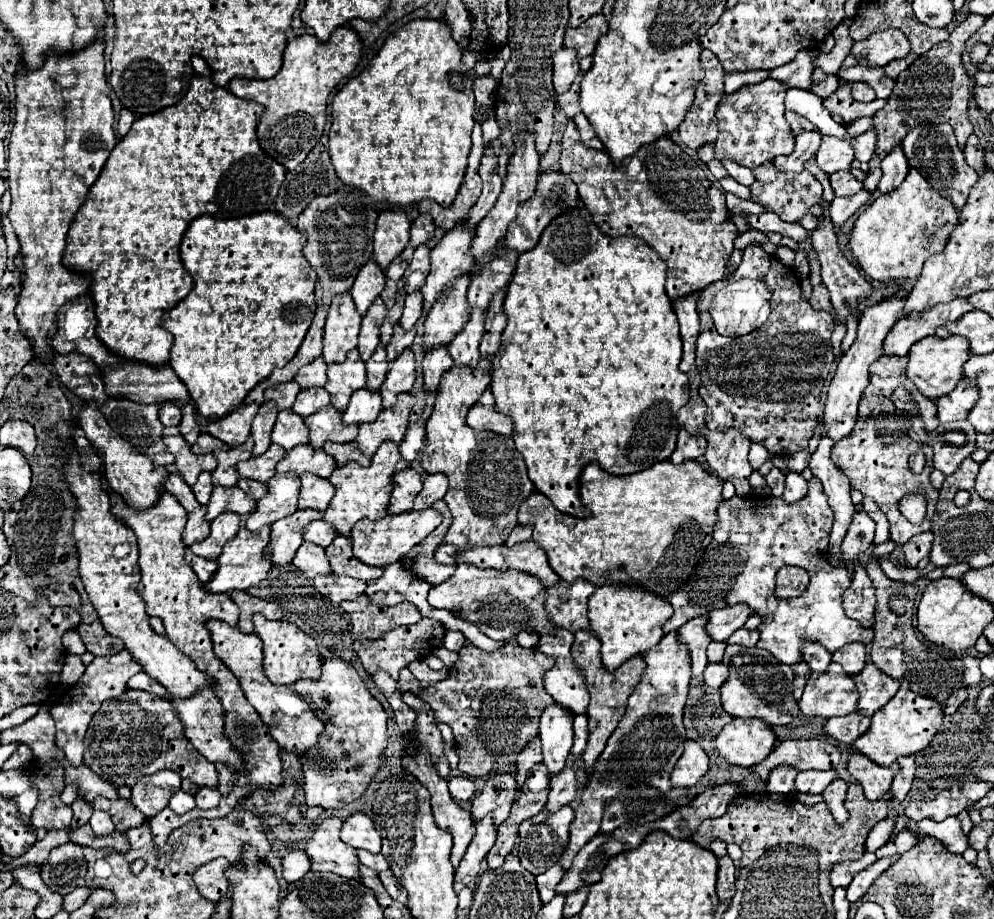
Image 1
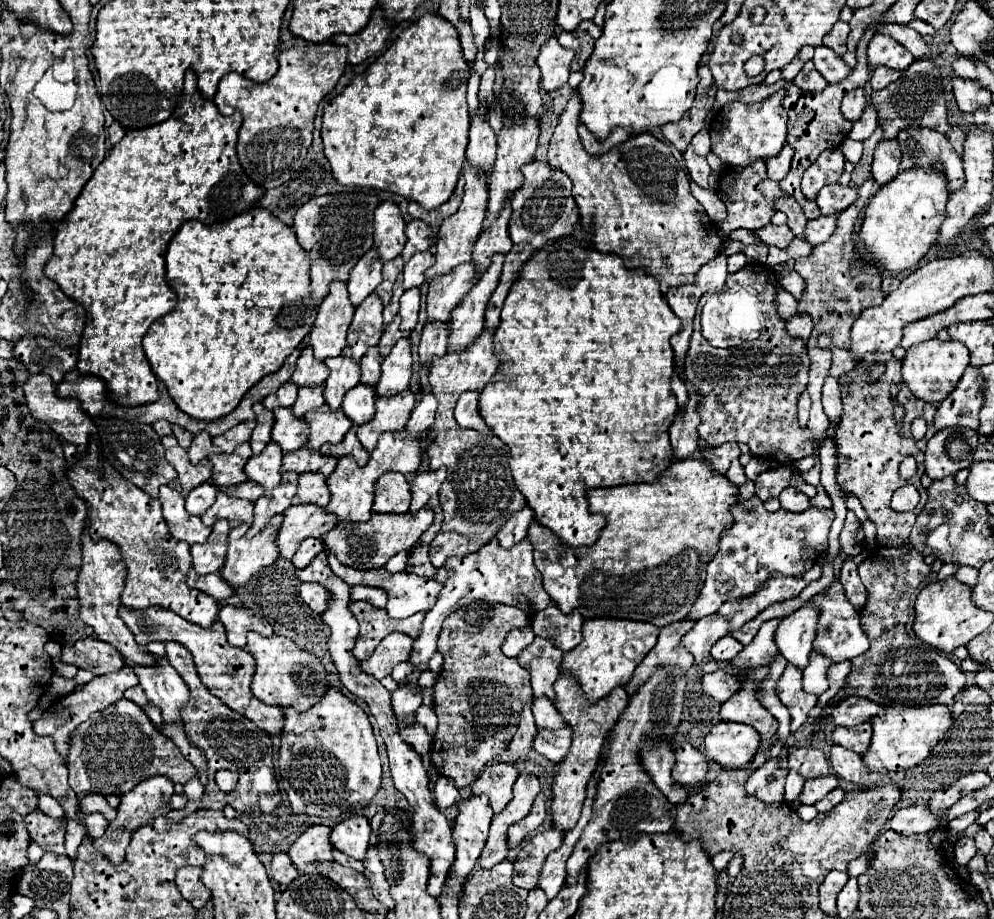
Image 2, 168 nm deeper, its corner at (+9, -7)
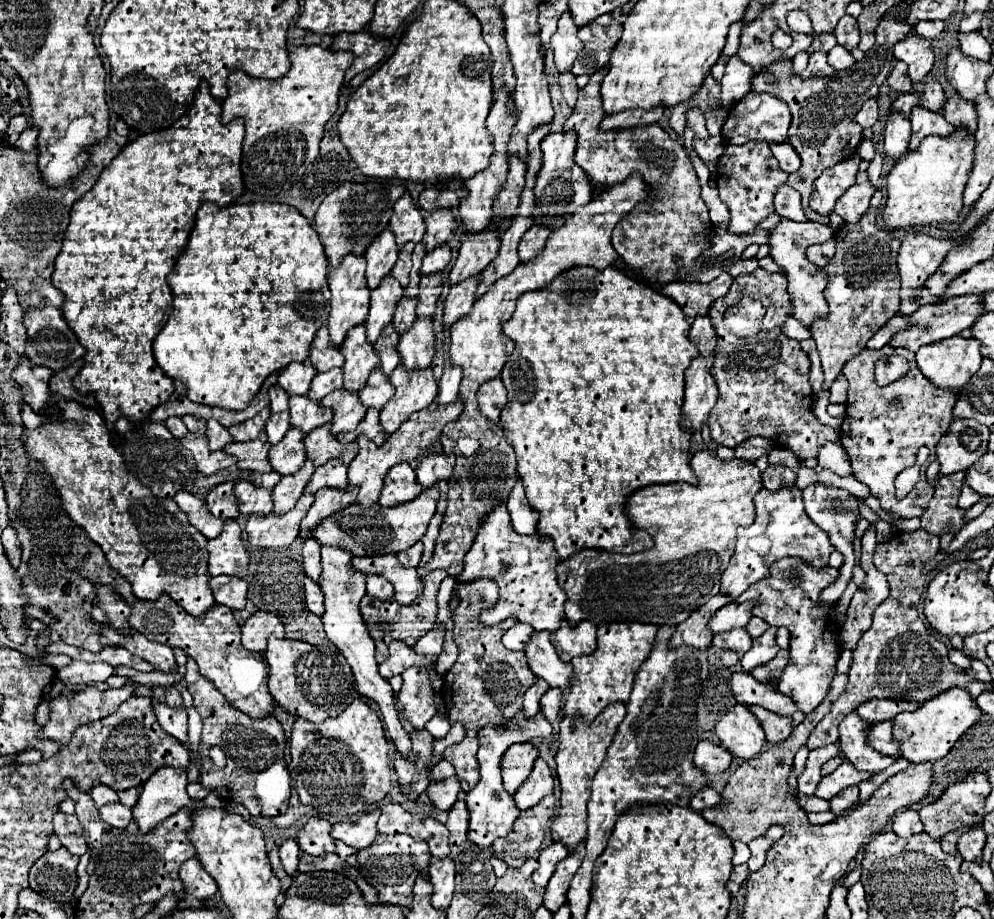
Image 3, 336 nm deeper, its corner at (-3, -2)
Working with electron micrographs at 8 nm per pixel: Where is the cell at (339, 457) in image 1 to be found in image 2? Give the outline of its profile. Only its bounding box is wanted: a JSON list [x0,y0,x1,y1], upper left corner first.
[320,425,368,466]

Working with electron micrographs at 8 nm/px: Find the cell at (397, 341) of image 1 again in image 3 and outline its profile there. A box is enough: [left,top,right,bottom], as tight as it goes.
[392,298,416,334]

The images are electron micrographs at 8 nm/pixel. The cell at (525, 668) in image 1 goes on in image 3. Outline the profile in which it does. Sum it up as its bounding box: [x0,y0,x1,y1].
[442,578,536,792]

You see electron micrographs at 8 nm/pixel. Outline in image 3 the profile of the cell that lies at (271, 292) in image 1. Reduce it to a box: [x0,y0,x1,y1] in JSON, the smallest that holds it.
[152,202,330,410]

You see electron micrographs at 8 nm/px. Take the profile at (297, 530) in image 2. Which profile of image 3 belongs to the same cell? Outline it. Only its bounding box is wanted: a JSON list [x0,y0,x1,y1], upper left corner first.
[300,490,356,542]

